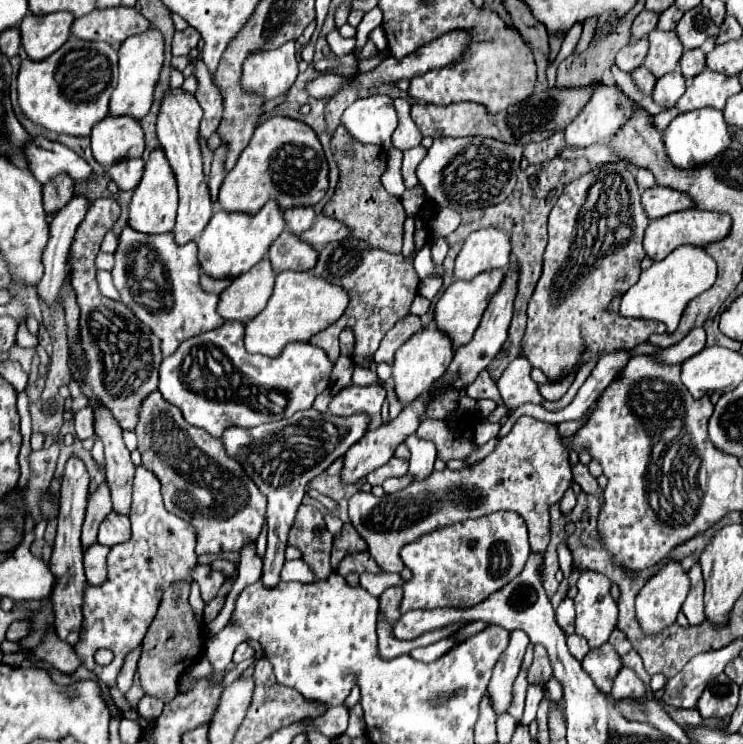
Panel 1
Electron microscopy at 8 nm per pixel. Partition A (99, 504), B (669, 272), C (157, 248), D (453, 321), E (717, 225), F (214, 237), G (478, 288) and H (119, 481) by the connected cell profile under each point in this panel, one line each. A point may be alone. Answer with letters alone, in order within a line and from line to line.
A
B
C
D G
E
F
H

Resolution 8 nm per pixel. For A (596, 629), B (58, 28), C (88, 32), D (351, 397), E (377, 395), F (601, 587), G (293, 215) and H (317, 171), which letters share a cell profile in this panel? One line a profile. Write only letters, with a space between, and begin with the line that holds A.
A F
B
C
D E
G
H

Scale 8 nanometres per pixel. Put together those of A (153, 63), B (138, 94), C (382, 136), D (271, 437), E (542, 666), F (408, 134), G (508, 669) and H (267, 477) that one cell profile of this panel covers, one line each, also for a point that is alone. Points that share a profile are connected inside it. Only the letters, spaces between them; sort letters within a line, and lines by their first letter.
A B
C
D H
E
F
G

